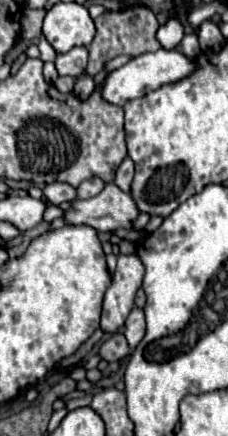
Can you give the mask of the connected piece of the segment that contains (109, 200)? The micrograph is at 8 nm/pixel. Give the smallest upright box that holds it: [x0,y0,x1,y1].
[64,184,138,232]

